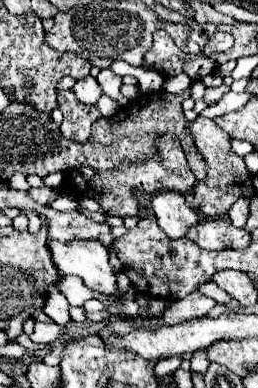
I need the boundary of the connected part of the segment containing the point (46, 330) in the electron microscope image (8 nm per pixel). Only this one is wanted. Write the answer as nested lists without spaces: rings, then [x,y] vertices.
[[[36,322],[34,331],[30,339],[38,344],[52,343],[58,339],[62,339],[67,333],[67,330],[56,323],[41,323]]]

